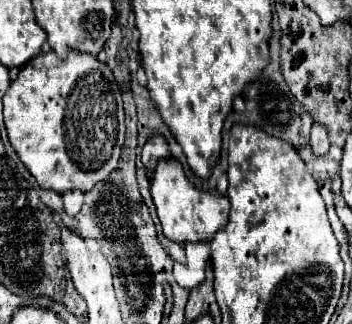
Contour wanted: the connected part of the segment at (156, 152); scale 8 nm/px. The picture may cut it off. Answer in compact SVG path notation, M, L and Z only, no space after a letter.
M154 134L146 140L146 144L142 148L142 162L144 162L144 168L148 174L154 172L156 162L160 158L168 158L168 156L170 156L170 150L168 150L166 138L162 134Z

